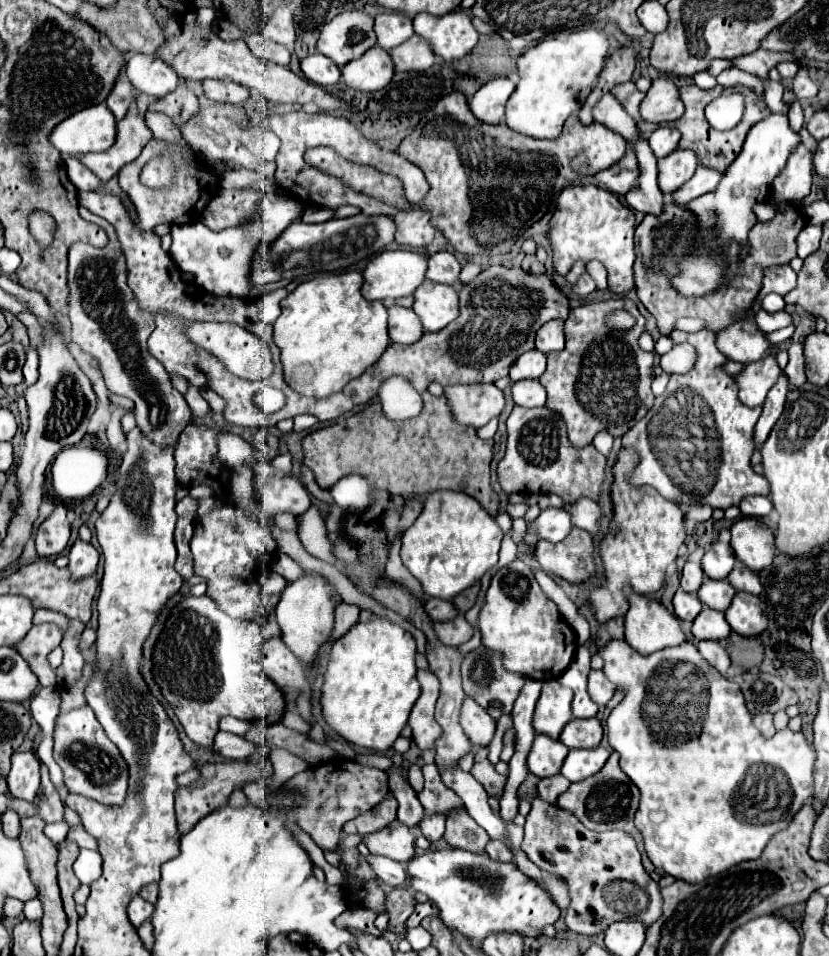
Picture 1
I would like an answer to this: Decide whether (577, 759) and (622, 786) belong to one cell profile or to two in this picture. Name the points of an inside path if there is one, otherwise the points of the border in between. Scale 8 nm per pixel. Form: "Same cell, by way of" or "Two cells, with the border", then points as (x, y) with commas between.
Two cells, with the border (572, 783), (585, 780), (585, 778), (599, 772), (609, 759), (611, 750)

